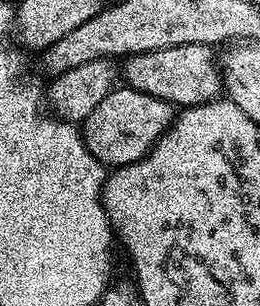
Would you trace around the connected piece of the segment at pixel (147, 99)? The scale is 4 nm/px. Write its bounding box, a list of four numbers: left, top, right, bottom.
[82,88,174,168]

